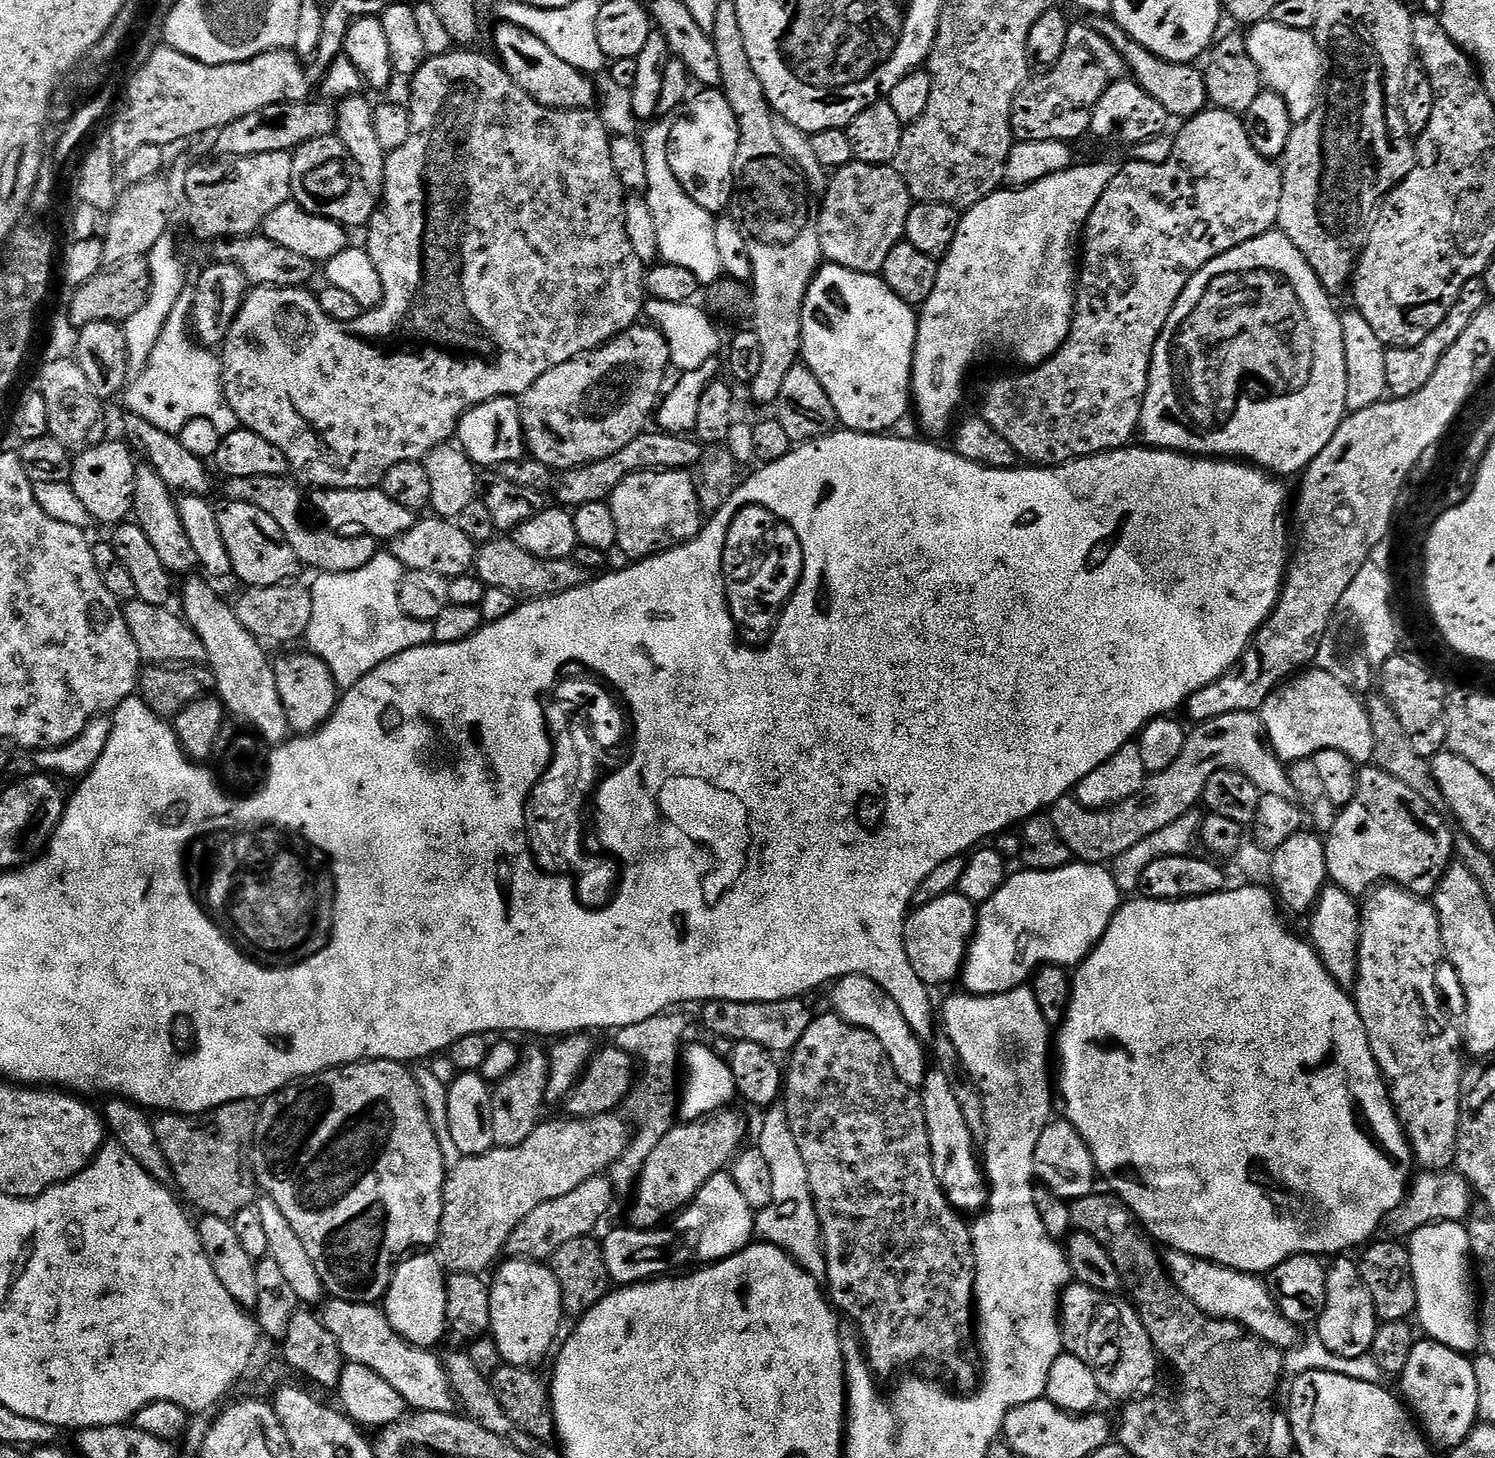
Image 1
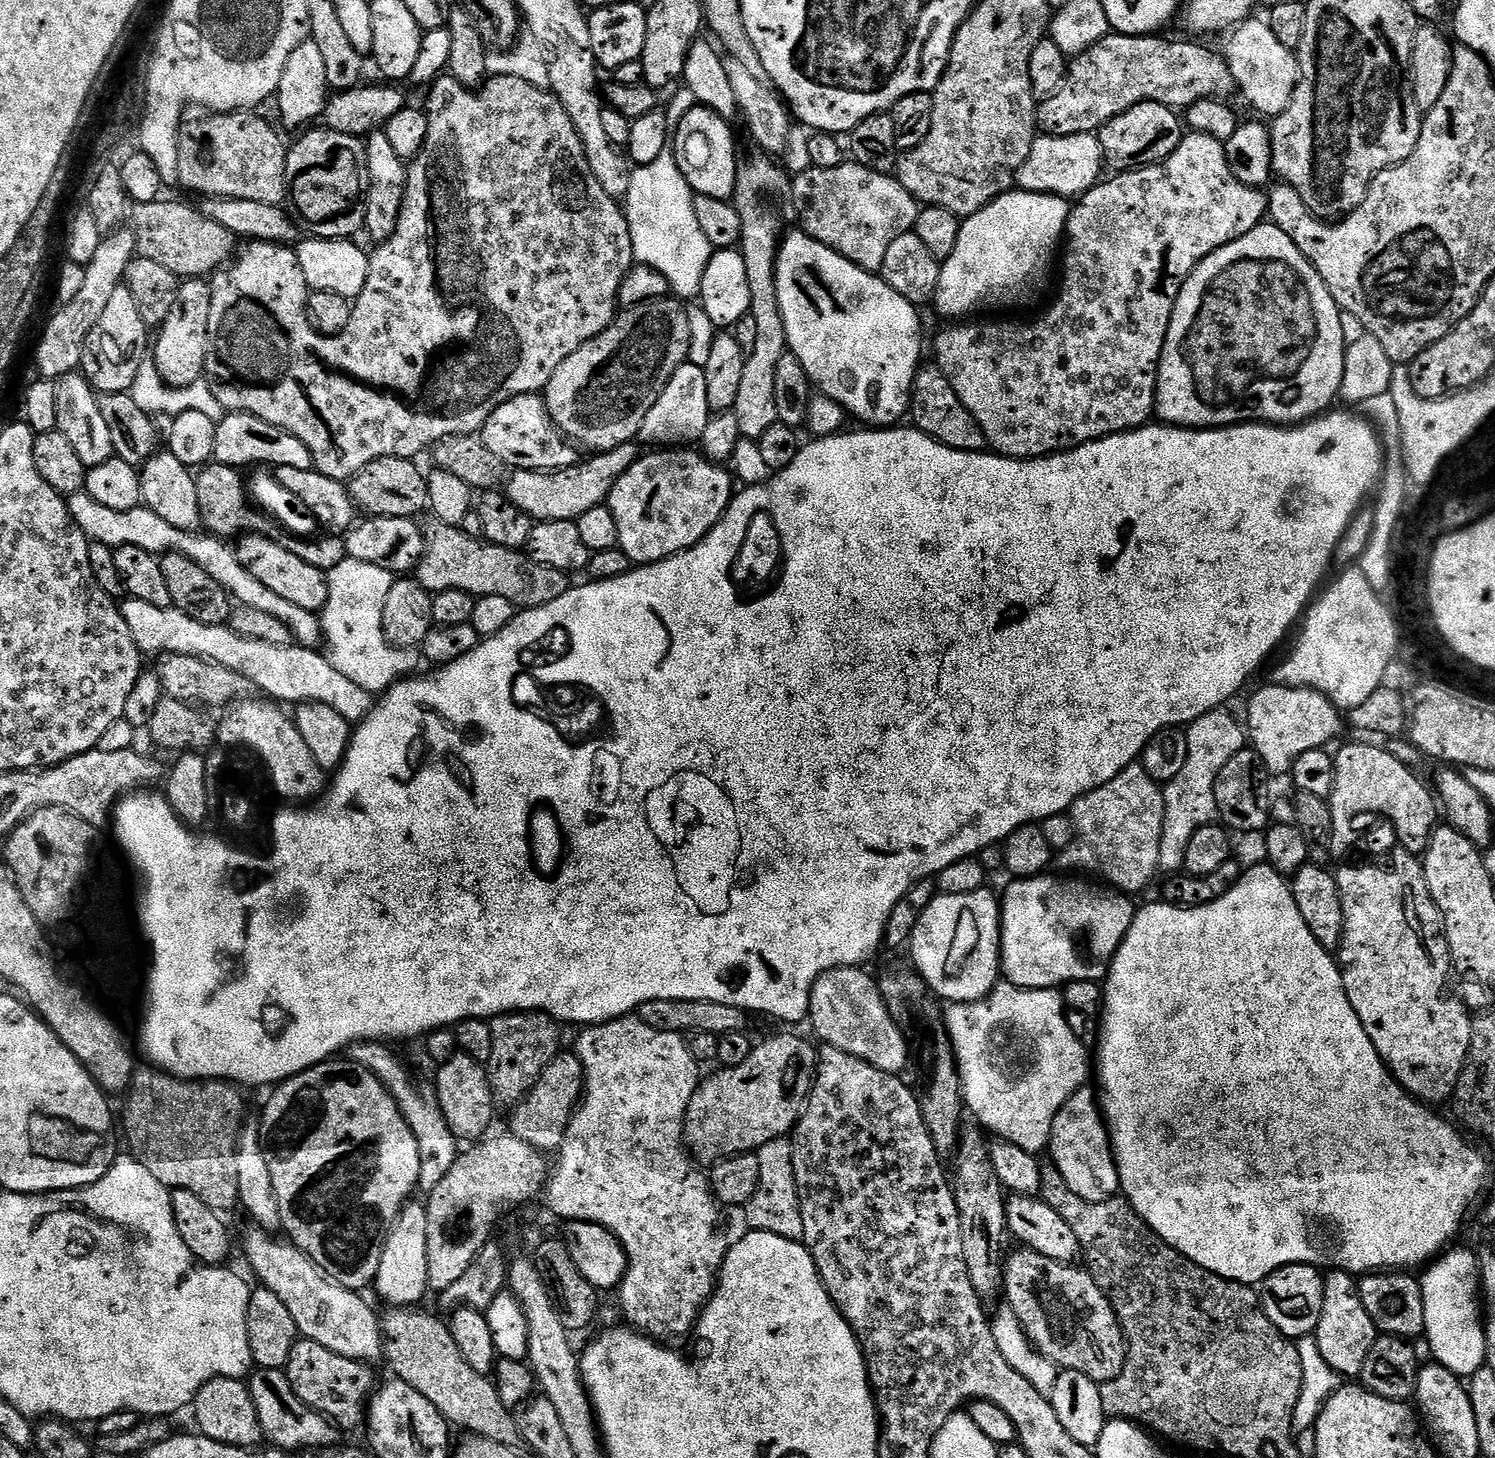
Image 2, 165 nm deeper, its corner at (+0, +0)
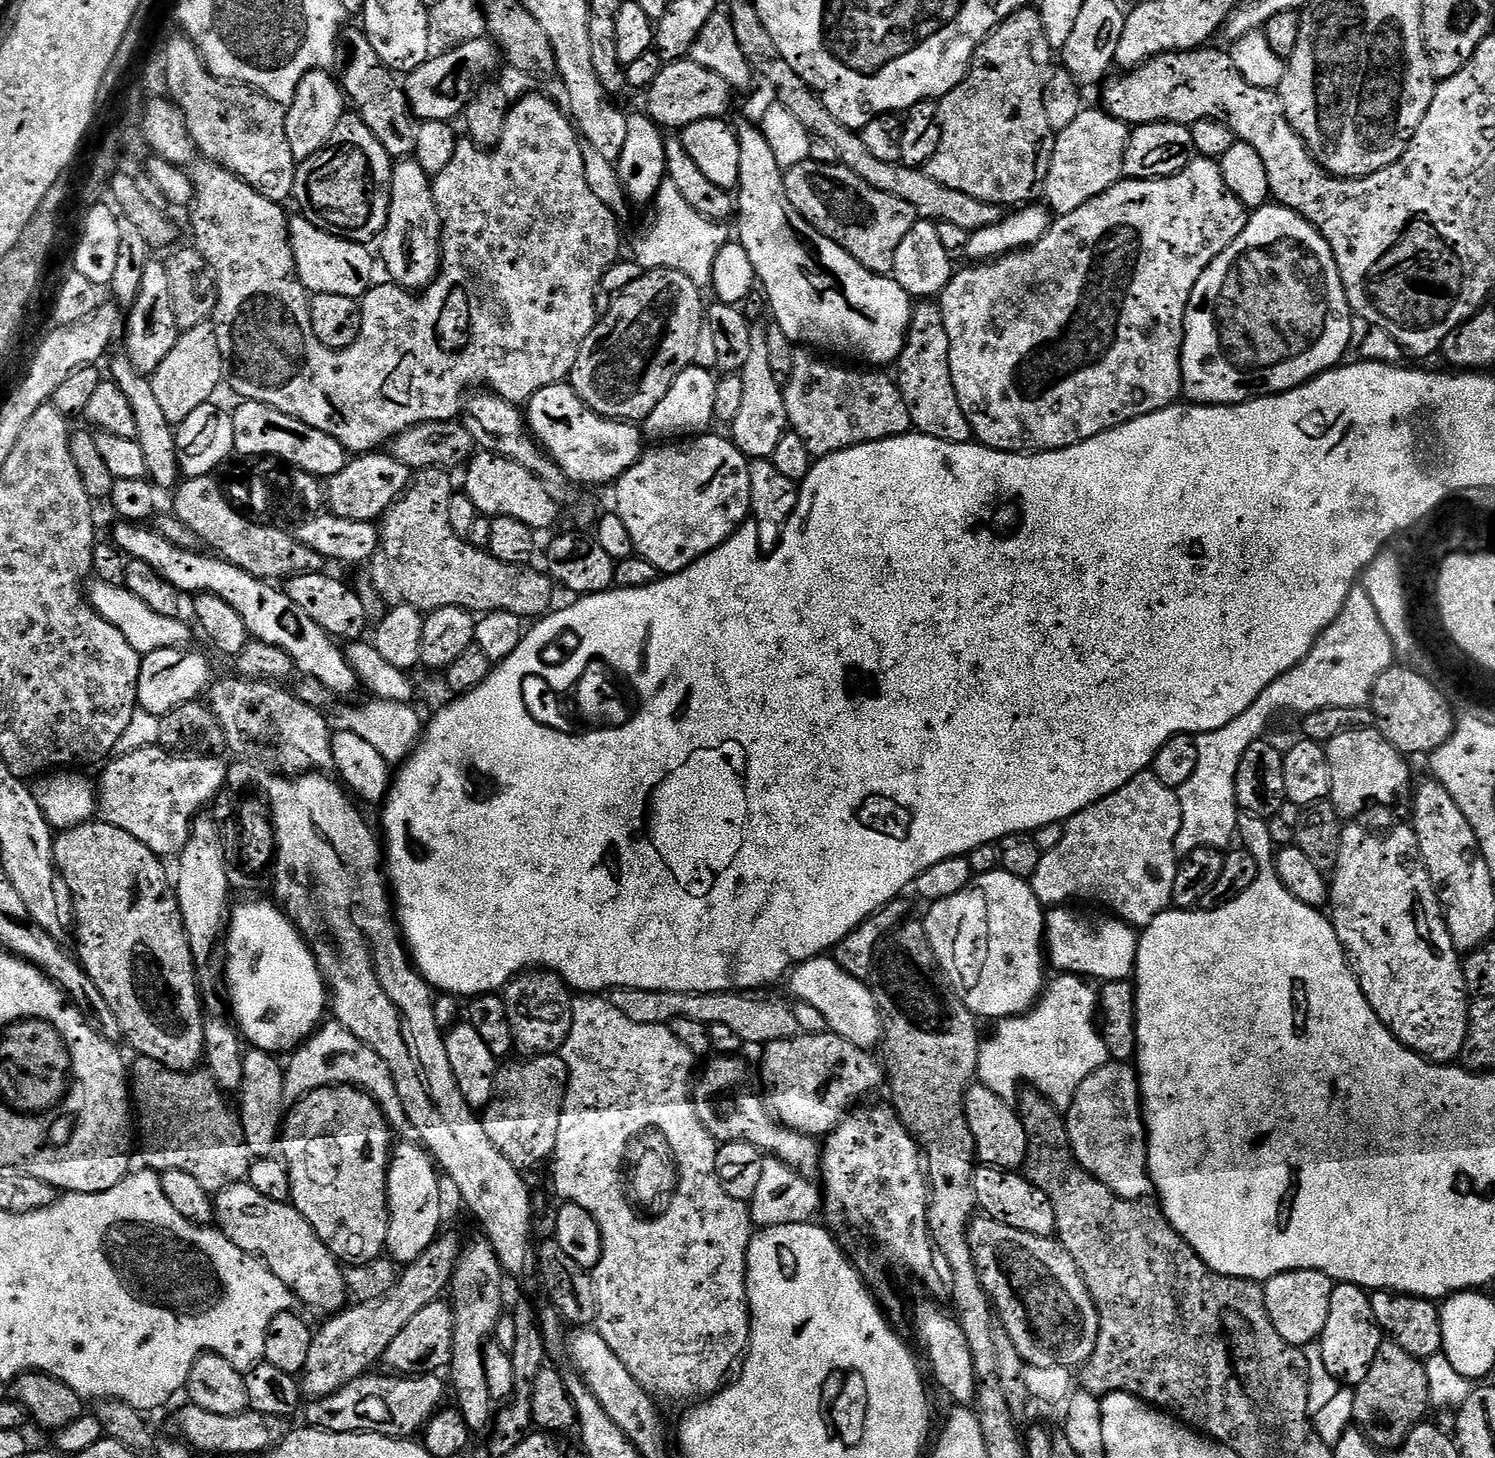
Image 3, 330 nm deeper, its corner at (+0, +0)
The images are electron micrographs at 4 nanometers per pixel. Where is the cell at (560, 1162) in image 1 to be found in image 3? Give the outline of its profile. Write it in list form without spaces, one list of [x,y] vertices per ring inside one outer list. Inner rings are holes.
[[[441,1235],[413,1264],[399,1273],[396,1285],[379,1302],[360,1302],[351,1308],[329,1315],[310,1342],[310,1355],[298,1377],[301,1397],[309,1401],[321,1400],[337,1392],[358,1376],[369,1371],[371,1364],[379,1365],[386,1354],[386,1346],[402,1334],[402,1326],[449,1291],[456,1264],[460,1261],[462,1240],[456,1236]]]

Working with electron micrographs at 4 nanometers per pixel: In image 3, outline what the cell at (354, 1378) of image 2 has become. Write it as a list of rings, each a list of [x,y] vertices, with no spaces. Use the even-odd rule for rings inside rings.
[[[365,1374],[358,1376],[339,1388],[334,1394],[330,1394],[321,1400],[311,1401],[307,1406],[307,1423],[314,1428],[324,1428],[328,1432],[369,1432],[370,1434],[382,1434],[383,1436],[398,1436],[412,1438],[427,1425],[428,1421],[441,1411],[445,1403],[446,1384],[436,1374],[426,1376],[401,1376],[396,1374],[383,1374],[384,1376],[372,1376]]]

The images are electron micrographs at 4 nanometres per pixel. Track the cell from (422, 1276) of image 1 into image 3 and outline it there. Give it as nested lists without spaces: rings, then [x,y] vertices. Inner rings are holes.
[[[397,1143],[388,1164],[387,1255],[397,1265],[413,1264],[441,1235],[440,1219],[445,1219],[445,1216],[436,1161],[419,1143]]]

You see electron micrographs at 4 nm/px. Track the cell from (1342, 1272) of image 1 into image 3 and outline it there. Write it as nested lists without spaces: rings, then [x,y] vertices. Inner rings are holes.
[[[1337,1283],[1330,1294],[1330,1314],[1326,1314],[1326,1326],[1318,1343],[1327,1370],[1340,1386],[1355,1386],[1366,1378],[1374,1354],[1378,1354],[1382,1333],[1374,1318],[1372,1297],[1365,1289],[1353,1284]]]

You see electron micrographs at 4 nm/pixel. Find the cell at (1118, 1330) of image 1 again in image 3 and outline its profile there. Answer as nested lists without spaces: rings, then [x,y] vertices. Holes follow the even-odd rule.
[[[976,1218],[968,1227],[968,1241],[978,1278],[992,1301],[999,1325],[1010,1334],[1010,1342],[1014,1342],[1018,1354],[1022,1354],[1025,1365],[1076,1370],[1092,1357],[1100,1333],[1098,1310],[1074,1258],[1070,1258],[1059,1239],[1026,1234],[997,1220]]]

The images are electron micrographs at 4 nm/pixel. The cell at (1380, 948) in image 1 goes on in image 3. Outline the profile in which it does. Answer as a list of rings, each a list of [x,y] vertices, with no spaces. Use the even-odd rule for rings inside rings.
[[[1348,822],[1343,825],[1338,862],[1330,880],[1330,909],[1332,908],[1330,919],[1338,934],[1338,942],[1344,946],[1344,955],[1348,957],[1352,973],[1358,978],[1358,986],[1362,986],[1362,994],[1366,994],[1366,1002],[1370,1002],[1374,1014],[1378,1014],[1378,1018],[1392,1031],[1394,1038],[1398,1038],[1398,1042],[1402,1042],[1408,1049],[1417,1052],[1424,1059],[1431,1060],[1433,1064],[1451,1065],[1461,1059],[1464,1043],[1468,1037],[1470,993],[1464,977],[1462,956],[1457,952],[1454,942],[1450,938],[1448,921],[1444,918],[1444,907],[1440,905],[1440,894],[1424,865],[1416,831],[1410,826],[1404,826],[1404,828],[1396,828],[1393,832],[1386,833],[1385,836],[1379,836],[1378,833],[1371,832],[1370,829],[1363,828],[1360,824],[1352,823],[1356,822]]]

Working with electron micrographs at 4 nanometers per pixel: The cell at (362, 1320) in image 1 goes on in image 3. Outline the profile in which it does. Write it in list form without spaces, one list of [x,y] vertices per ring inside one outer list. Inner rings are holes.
[[[245,1182],[215,1195],[213,1215],[217,1229],[240,1250],[260,1256],[299,1303],[301,1300],[323,1314],[335,1314],[345,1307],[349,1295],[341,1263],[291,1203],[262,1196]]]

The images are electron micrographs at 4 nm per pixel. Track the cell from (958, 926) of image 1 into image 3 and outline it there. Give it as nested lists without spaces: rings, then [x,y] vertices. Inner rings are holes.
[[[1003,870],[977,875],[969,888],[954,894],[954,898],[937,900],[929,908],[932,909],[929,910],[928,917],[923,917],[922,923],[926,934],[930,938],[930,946],[938,958],[940,968],[943,970],[948,983],[952,985],[952,990],[959,994],[960,1000],[976,1017],[984,1018],[984,1016],[989,1016],[992,1022],[999,1022],[1007,1020],[1009,1016],[1022,1016],[1041,999],[1046,988],[1046,979],[1044,980],[1044,964],[1046,968],[1046,908],[1034,894],[1029,881]]]

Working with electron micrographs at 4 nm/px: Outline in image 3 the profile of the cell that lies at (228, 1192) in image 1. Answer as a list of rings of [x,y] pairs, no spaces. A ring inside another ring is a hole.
[[[136,1056],[130,1064],[130,1100],[134,1105],[134,1120],[138,1125],[138,1140],[144,1147],[144,1160],[149,1169],[159,1173],[166,1170],[182,1170],[195,1178],[204,1189],[217,1194],[224,1188],[242,1184],[248,1180],[254,1157],[246,1146],[246,1134],[242,1130],[240,1113],[228,1105],[229,1097],[216,1085],[207,1070],[175,1072],[154,1058]]]

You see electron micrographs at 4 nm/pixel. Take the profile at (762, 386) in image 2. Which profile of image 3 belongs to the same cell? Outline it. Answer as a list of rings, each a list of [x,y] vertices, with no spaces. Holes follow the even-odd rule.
[[[753,331],[750,358],[739,372],[742,378],[742,407],[738,409],[738,418],[734,418],[730,425],[732,443],[749,461],[769,459],[774,450],[778,450],[778,442],[782,442],[785,432],[789,431],[782,380],[774,374],[770,366],[770,346],[767,345],[767,338],[767,331]]]

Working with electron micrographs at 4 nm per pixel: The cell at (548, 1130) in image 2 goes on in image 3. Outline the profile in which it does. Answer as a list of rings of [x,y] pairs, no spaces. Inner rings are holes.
[[[559,1054],[550,1056],[534,1056],[525,1059],[524,1064],[512,1064],[509,1068],[501,1067],[496,1077],[496,1095],[483,1109],[482,1119],[484,1129],[490,1137],[490,1142],[498,1146],[514,1167],[521,1170],[536,1168],[540,1163],[547,1161],[558,1142],[558,1122],[562,1122],[562,1106],[568,1089],[568,1067]]]

